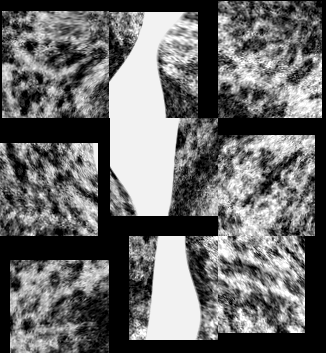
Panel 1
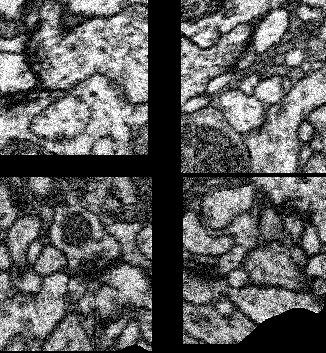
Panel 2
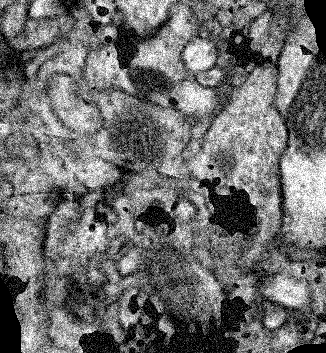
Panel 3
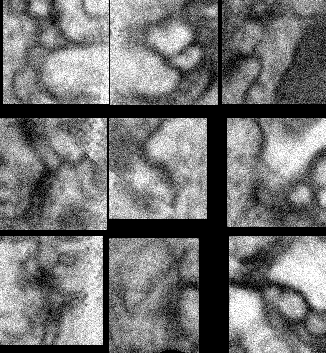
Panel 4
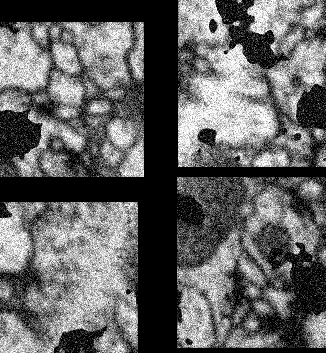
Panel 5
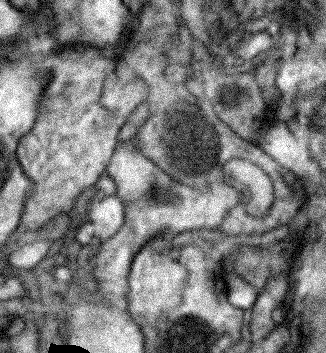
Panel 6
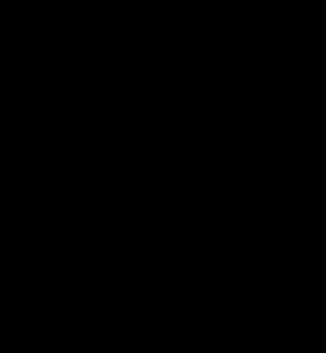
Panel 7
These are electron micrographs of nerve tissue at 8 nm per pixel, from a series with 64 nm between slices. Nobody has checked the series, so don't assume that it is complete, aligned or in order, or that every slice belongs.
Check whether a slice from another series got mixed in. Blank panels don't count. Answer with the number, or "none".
1

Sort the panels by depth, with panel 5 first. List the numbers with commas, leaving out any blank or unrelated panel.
5, 4, 2, 6, 3

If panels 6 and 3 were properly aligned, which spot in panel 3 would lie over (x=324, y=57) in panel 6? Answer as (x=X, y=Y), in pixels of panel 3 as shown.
(x=54, y=263)

